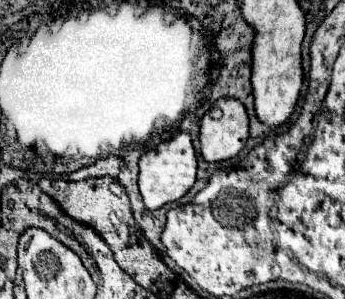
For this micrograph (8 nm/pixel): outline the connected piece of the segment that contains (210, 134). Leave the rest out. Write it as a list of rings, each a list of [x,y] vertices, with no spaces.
[[[217,100],[201,120],[201,154],[207,162],[235,158],[249,138],[249,120],[239,100]]]

